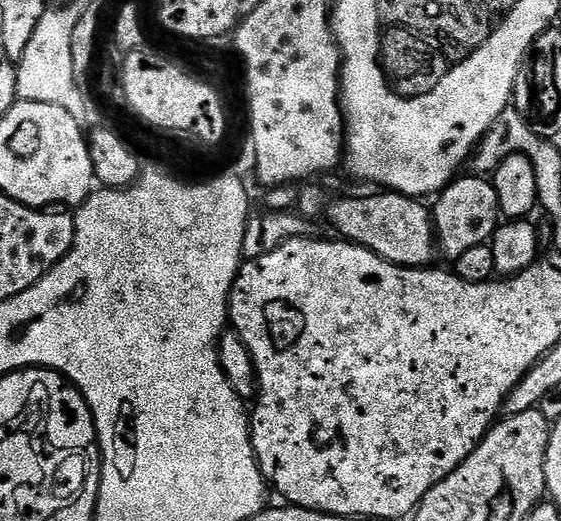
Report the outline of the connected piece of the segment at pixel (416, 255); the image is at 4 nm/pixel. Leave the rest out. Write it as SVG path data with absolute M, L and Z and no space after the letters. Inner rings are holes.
M382 190L374 195L358 194L358 199L337 199L328 204L327 218L333 222L338 236L344 237L350 243L371 249L379 257L400 267L428 268L433 258L438 258L439 244L437 232L433 226L433 213L428 206L424 207L422 200L417 197L400 195L397 191Z

